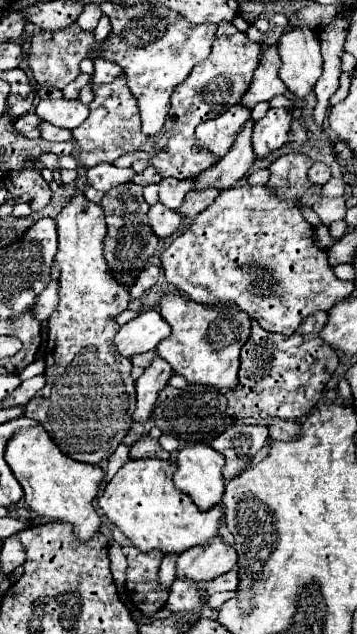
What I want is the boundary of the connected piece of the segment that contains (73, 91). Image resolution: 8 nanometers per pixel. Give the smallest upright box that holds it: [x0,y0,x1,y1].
[63,73,91,99]

